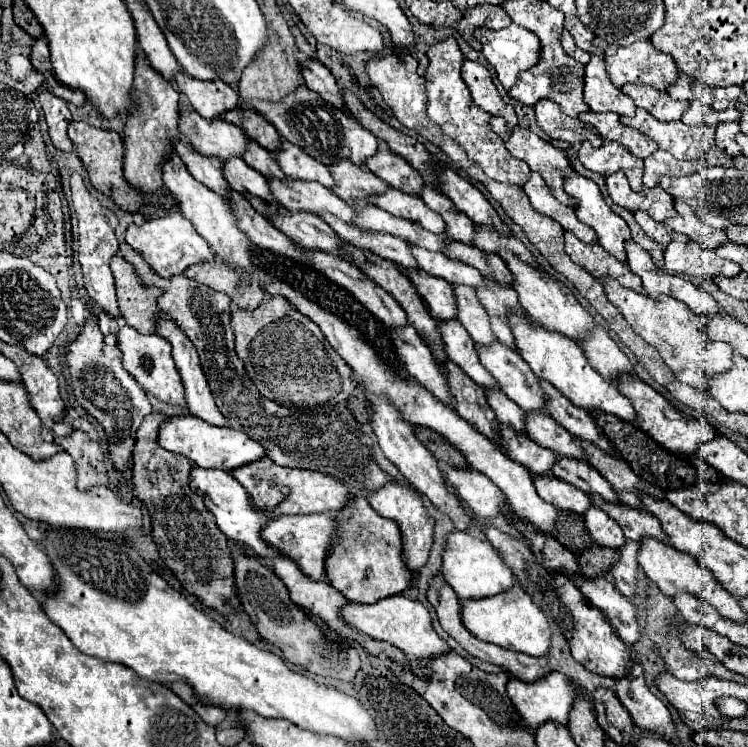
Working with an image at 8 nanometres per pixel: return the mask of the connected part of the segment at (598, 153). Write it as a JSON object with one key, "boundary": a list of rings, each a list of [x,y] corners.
{"boundary":[[[588,140],[582,142],[582,148],[578,152],[578,160],[584,164],[584,168],[598,172],[602,176],[608,176],[616,170],[622,172],[632,172],[636,168],[636,174],[626,174],[632,190],[642,190],[642,158],[634,158],[630,150],[626,150],[620,142],[604,142],[600,148],[592,148]]]}

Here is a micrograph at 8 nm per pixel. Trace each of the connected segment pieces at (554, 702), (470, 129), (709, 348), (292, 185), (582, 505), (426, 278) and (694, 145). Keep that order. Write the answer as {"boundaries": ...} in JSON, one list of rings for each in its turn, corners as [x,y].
{"boundaries":[[[[550,672],[546,678],[538,680],[538,682],[520,682],[516,678],[510,676],[508,684],[506,684],[506,690],[508,690],[508,696],[510,700],[514,702],[514,706],[518,708],[522,720],[532,728],[532,730],[538,730],[538,726],[542,726],[544,722],[552,720],[552,722],[558,722],[562,726],[568,726],[568,718],[570,718],[570,710],[574,706],[574,700],[576,700],[576,694],[578,694],[578,688],[576,684],[562,672]]],[[[448,36],[440,42],[434,42],[428,46],[426,52],[430,64],[426,70],[426,92],[428,92],[428,118],[438,124],[442,128],[442,132],[446,136],[450,136],[452,140],[456,140],[468,154],[470,160],[474,160],[490,178],[498,180],[498,182],[508,182],[508,184],[516,184],[522,186],[528,176],[530,176],[530,168],[526,162],[516,160],[504,146],[502,138],[492,132],[488,120],[490,114],[484,112],[482,108],[478,108],[472,98],[470,98],[470,90],[466,86],[466,82],[460,76],[460,68],[462,68],[462,52],[454,40],[454,36]]],[[[596,278],[608,296],[608,300],[622,312],[626,322],[634,328],[634,332],[650,346],[658,350],[662,356],[664,364],[676,374],[678,382],[694,386],[700,392],[708,394],[708,374],[714,372],[724,372],[730,368],[730,354],[732,348],[724,342],[714,342],[708,338],[704,332],[706,316],[698,316],[690,312],[682,302],[670,298],[670,296],[660,296],[660,298],[648,298],[644,294],[624,290],[614,278]]],[[[268,180],[272,194],[282,202],[282,206],[290,212],[310,212],[310,214],[334,214],[346,224],[354,224],[356,212],[346,202],[342,202],[332,190],[326,190],[318,182],[280,182]]],[[[548,476],[548,478],[534,478],[534,486],[538,496],[552,504],[558,510],[564,512],[576,512],[576,514],[584,514],[588,510],[588,506],[592,504],[590,498],[586,498],[586,494],[582,494],[582,490],[562,482],[560,478]]],[[[404,270],[404,272],[416,286],[420,298],[426,302],[426,308],[434,320],[438,320],[438,322],[456,320],[458,308],[456,308],[452,284],[444,282],[442,278],[434,278],[430,274],[426,274],[424,270],[422,272]]],[[[636,108],[636,114],[630,118],[620,118],[620,122],[654,138],[658,146],[670,152],[676,160],[700,158],[714,146],[714,128],[688,126],[684,122],[658,122],[642,108]]]]}

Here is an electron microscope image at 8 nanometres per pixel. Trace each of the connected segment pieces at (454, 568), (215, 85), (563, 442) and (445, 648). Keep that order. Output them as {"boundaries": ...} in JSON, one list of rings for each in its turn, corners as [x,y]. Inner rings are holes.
{"boundaries":[[[[468,532],[448,534],[442,574],[444,574],[444,580],[454,588],[454,592],[460,600],[490,598],[490,596],[496,596],[514,586],[512,570],[502,562],[502,558],[494,552],[494,548],[488,542],[476,538]]],[[[178,74],[176,78],[180,92],[190,100],[194,110],[206,118],[214,120],[222,112],[234,110],[238,106],[238,94],[232,86],[214,80],[214,82],[200,82],[186,74]]],[[[526,414],[526,434],[540,446],[554,450],[558,456],[586,460],[586,452],[578,446],[570,432],[566,432],[558,422],[548,414]]],[[[402,594],[390,596],[390,598],[386,598],[382,602],[376,602],[376,604],[350,602],[348,606],[342,608],[342,616],[352,628],[368,634],[374,640],[384,640],[384,642],[394,644],[396,648],[400,648],[410,658],[430,660],[430,658],[452,652],[452,648],[434,632],[428,610],[420,602],[410,600]]]]}

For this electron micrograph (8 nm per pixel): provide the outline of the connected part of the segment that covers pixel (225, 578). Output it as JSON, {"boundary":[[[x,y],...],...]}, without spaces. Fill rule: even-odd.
{"boundary":[[[154,412],[148,414],[138,428],[134,446],[134,496],[138,496],[152,516],[152,538],[166,560],[168,568],[176,574],[180,584],[202,600],[208,608],[222,614],[232,612],[238,604],[230,604],[234,598],[234,564],[228,548],[228,538],[214,522],[214,516],[204,504],[204,498],[190,490],[190,470],[194,464],[186,456],[164,450],[158,444],[158,430],[162,422],[172,416]]]}

